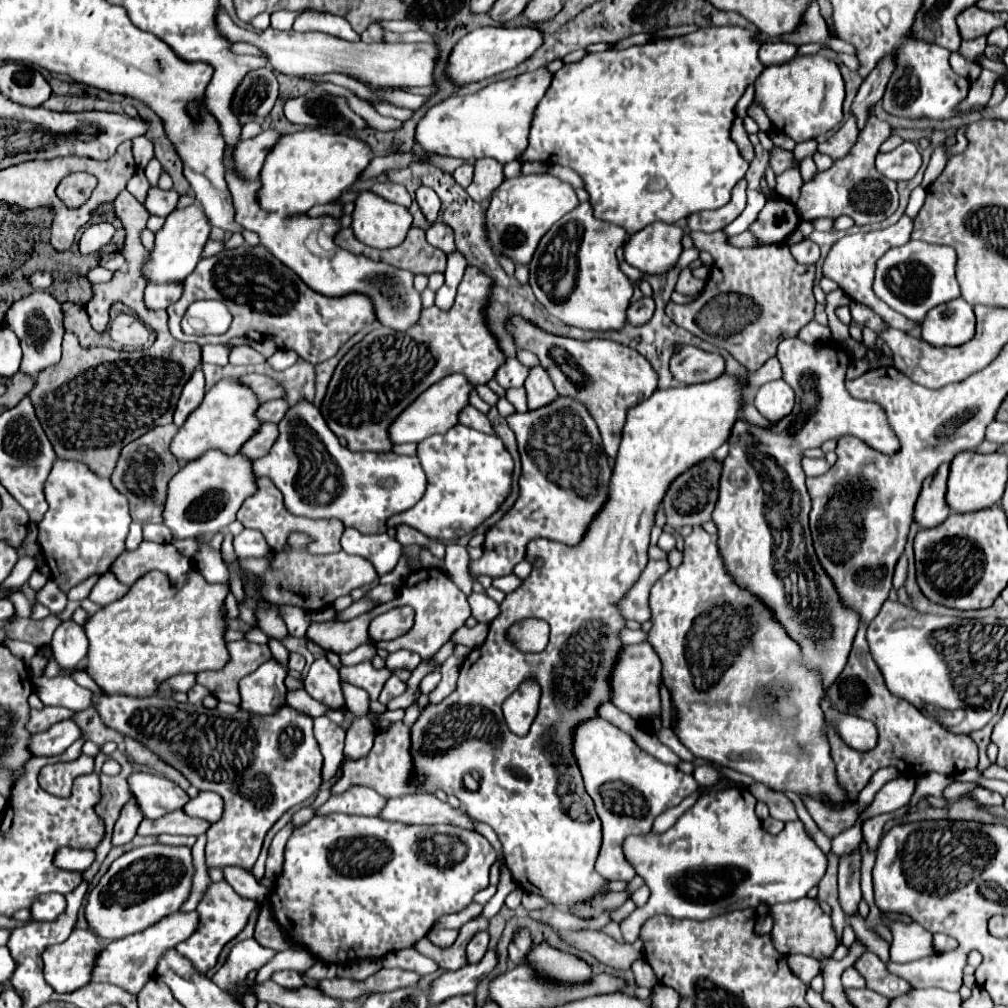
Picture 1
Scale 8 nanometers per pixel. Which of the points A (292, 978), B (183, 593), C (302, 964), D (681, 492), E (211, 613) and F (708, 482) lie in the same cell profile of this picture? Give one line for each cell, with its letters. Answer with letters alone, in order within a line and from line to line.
A
B E
C
D F

